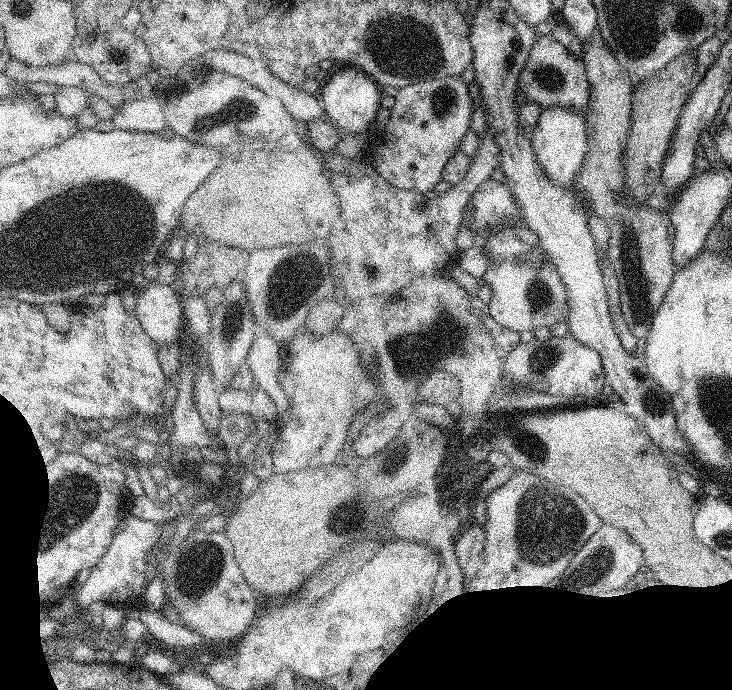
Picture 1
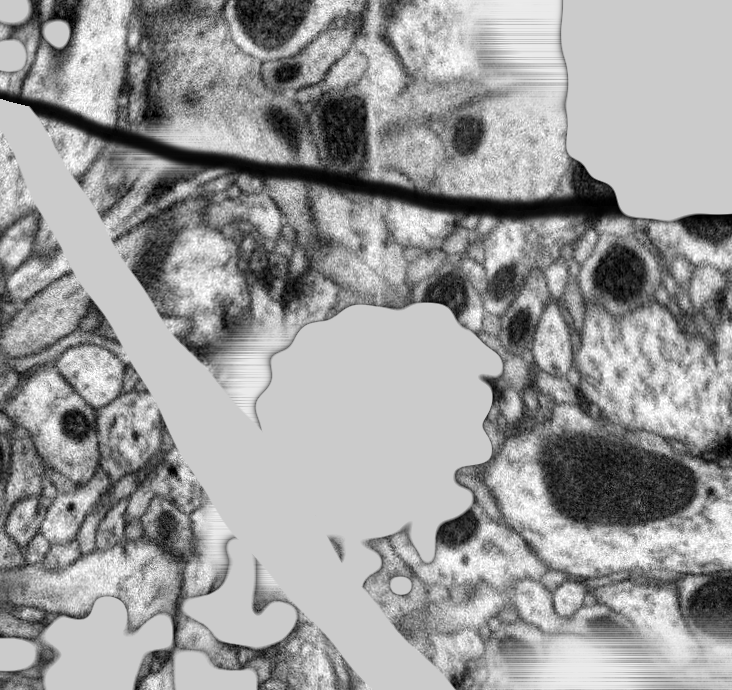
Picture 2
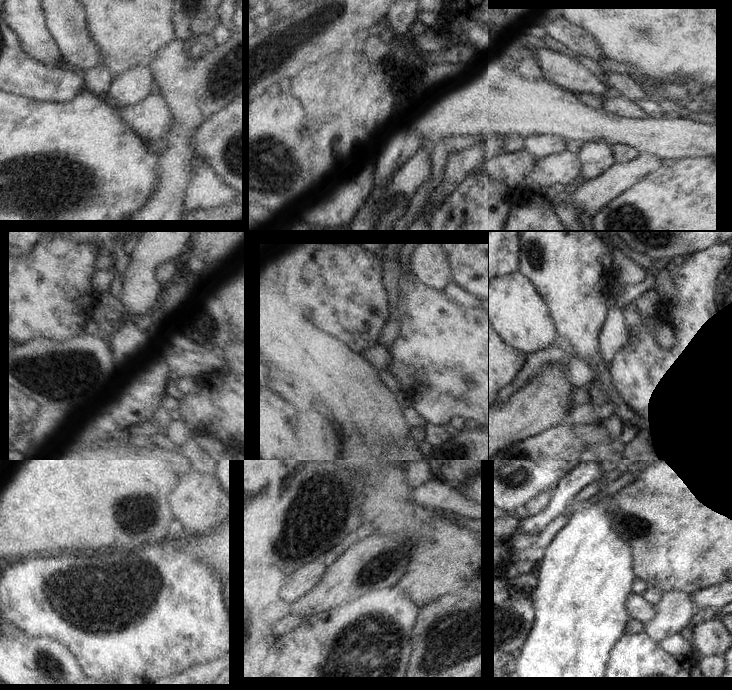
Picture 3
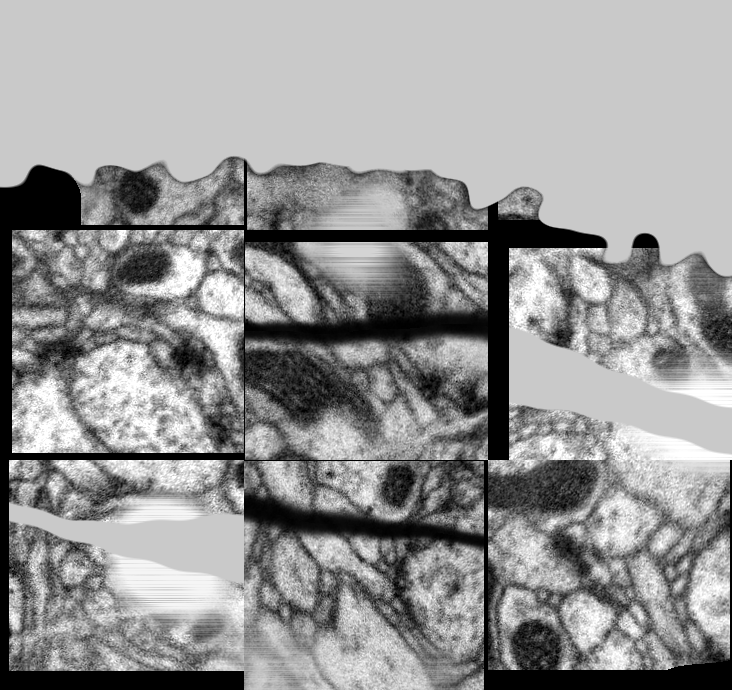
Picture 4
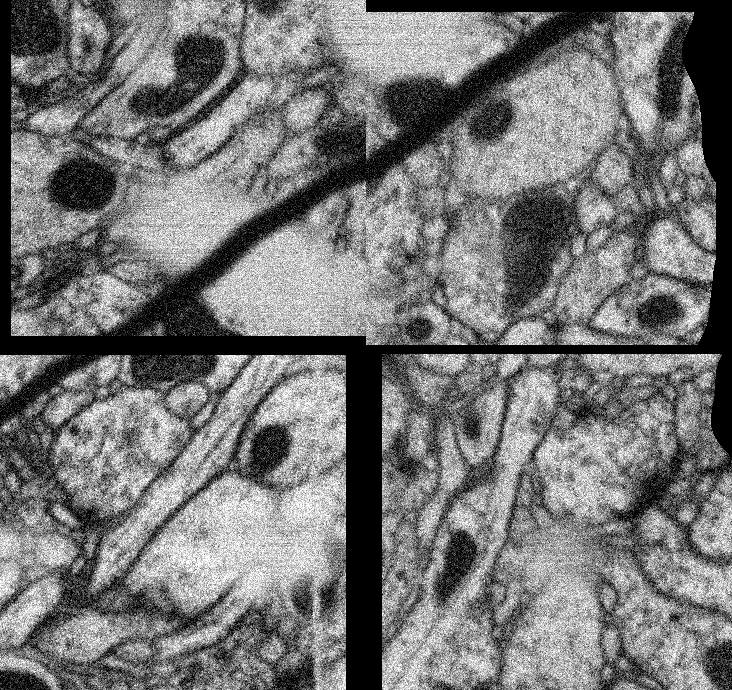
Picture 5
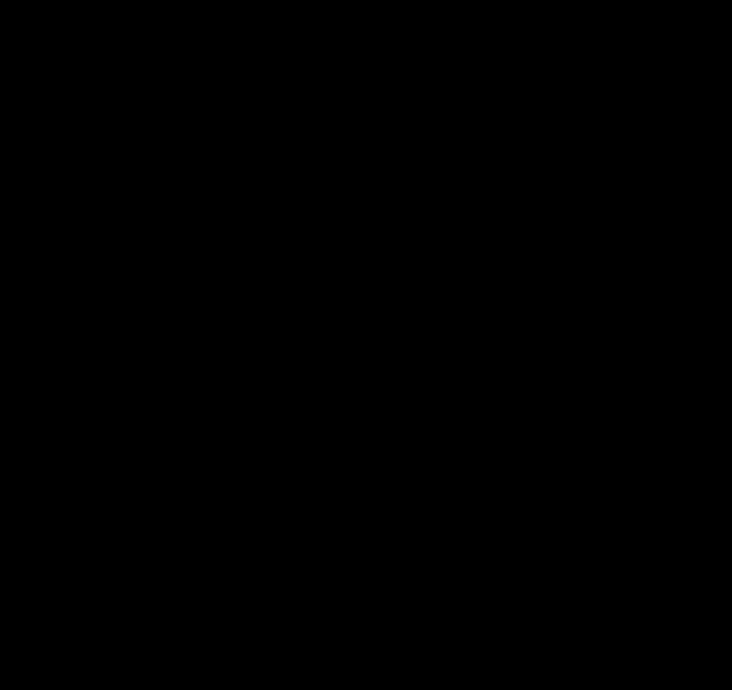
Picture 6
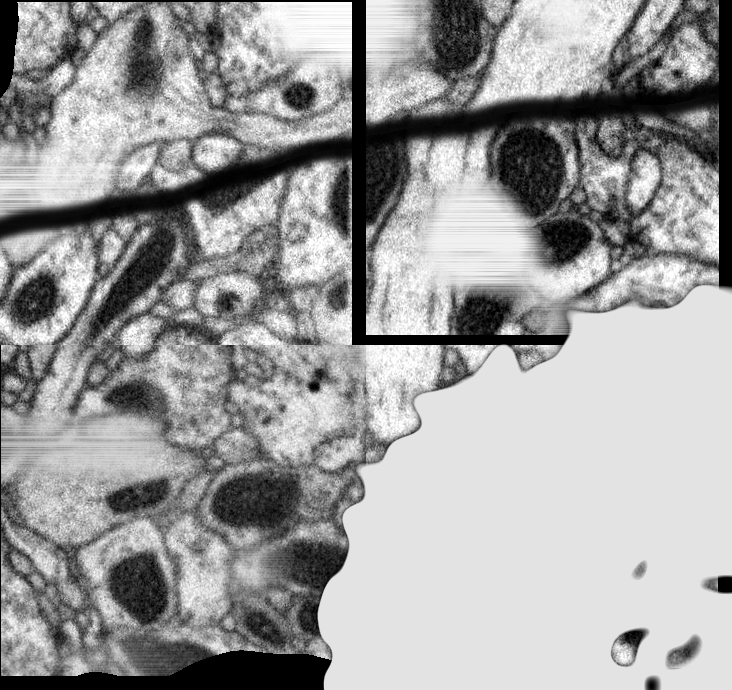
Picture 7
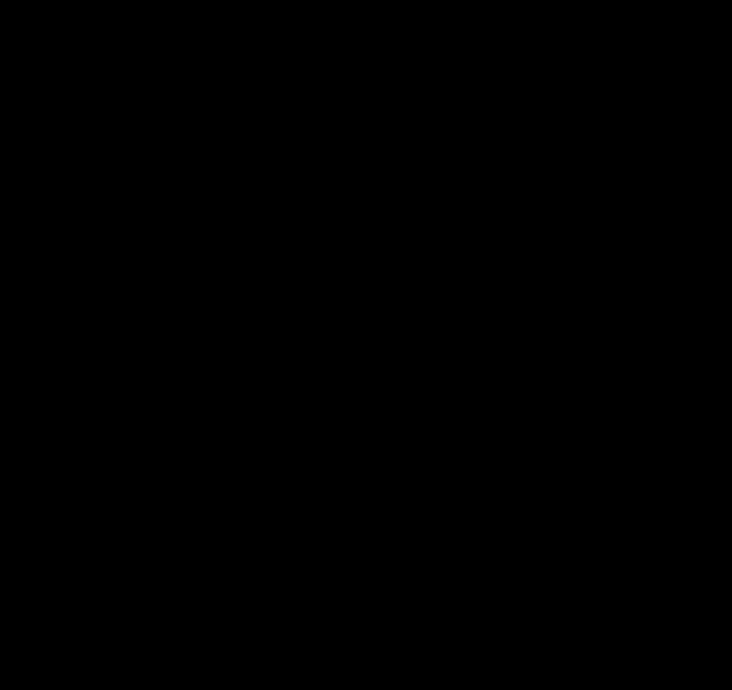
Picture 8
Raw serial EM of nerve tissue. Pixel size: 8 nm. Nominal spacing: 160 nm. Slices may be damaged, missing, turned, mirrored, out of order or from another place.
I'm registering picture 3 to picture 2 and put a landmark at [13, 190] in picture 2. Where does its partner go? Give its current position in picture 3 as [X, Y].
[618, 495]

